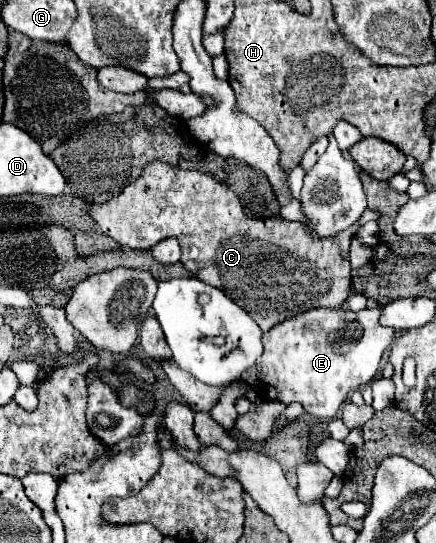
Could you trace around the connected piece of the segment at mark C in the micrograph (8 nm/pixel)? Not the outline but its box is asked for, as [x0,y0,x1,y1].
[89,160,357,332]

